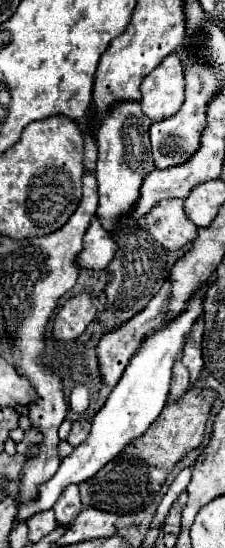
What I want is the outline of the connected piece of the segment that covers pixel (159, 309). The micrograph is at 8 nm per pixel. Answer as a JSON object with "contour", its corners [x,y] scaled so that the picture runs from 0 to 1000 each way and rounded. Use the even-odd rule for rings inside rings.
{"contour":[[[756,511],[729,515],[729,526],[693,536],[693,544],[676,544],[658,551],[658,562],[640,562],[640,569],[622,569],[622,577],[587,580],[551,599],[524,599],[516,606],[480,606],[444,617],[444,624],[427,628],[427,653],[436,653],[436,672],[444,672],[444,686],[453,697],[489,708],[516,704],[516,697],[533,693],[551,672],[569,668],[578,653],[604,646],[604,639],[622,635],[640,613],[658,613],[667,606],[684,606],[693,599],[711,599],[720,580],[738,577],[738,558],[747,558],[747,540],[756,540]]]}

